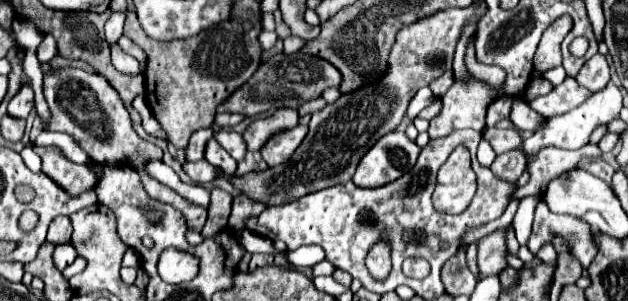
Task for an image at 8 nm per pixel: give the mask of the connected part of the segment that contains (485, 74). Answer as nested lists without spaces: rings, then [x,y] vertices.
[[[472,35],[470,41],[468,41],[468,45],[466,45],[464,63],[466,63],[466,67],[470,69],[470,73],[474,73],[474,75],[478,75],[480,79],[486,79],[486,81],[492,83],[494,87],[498,87],[498,85],[504,81],[504,71],[502,71],[500,67],[492,67],[492,65],[486,67],[486,65],[482,65],[482,63],[476,61],[476,57],[474,57],[474,47],[472,47],[474,37],[476,37],[476,35]]]

